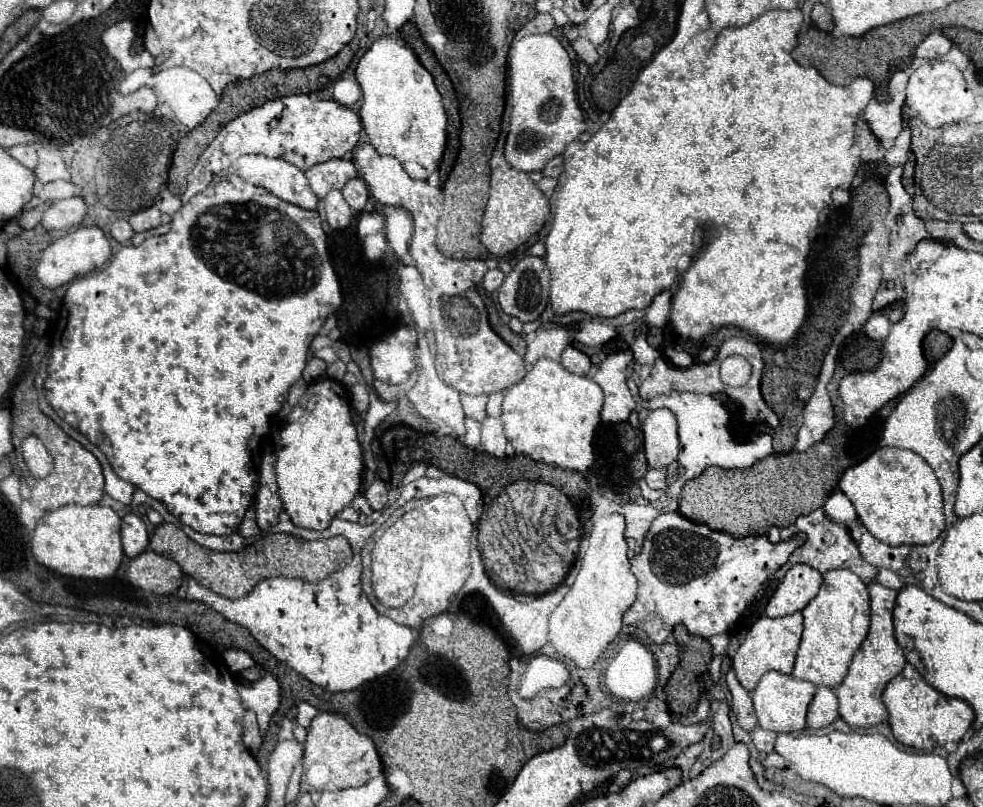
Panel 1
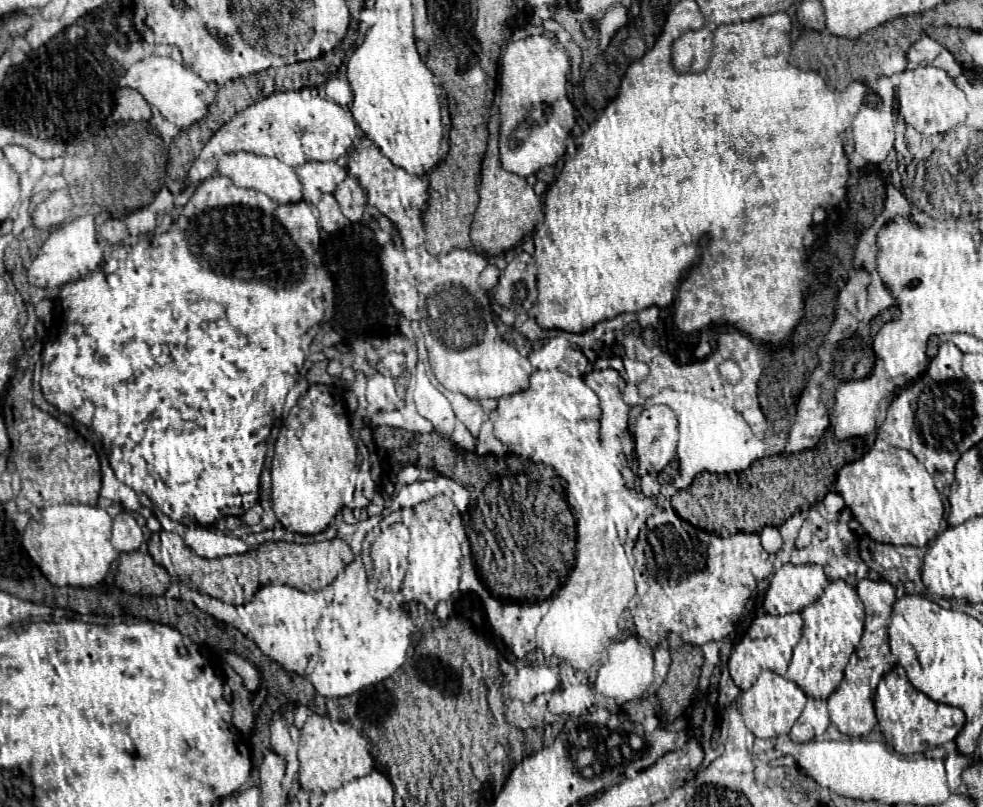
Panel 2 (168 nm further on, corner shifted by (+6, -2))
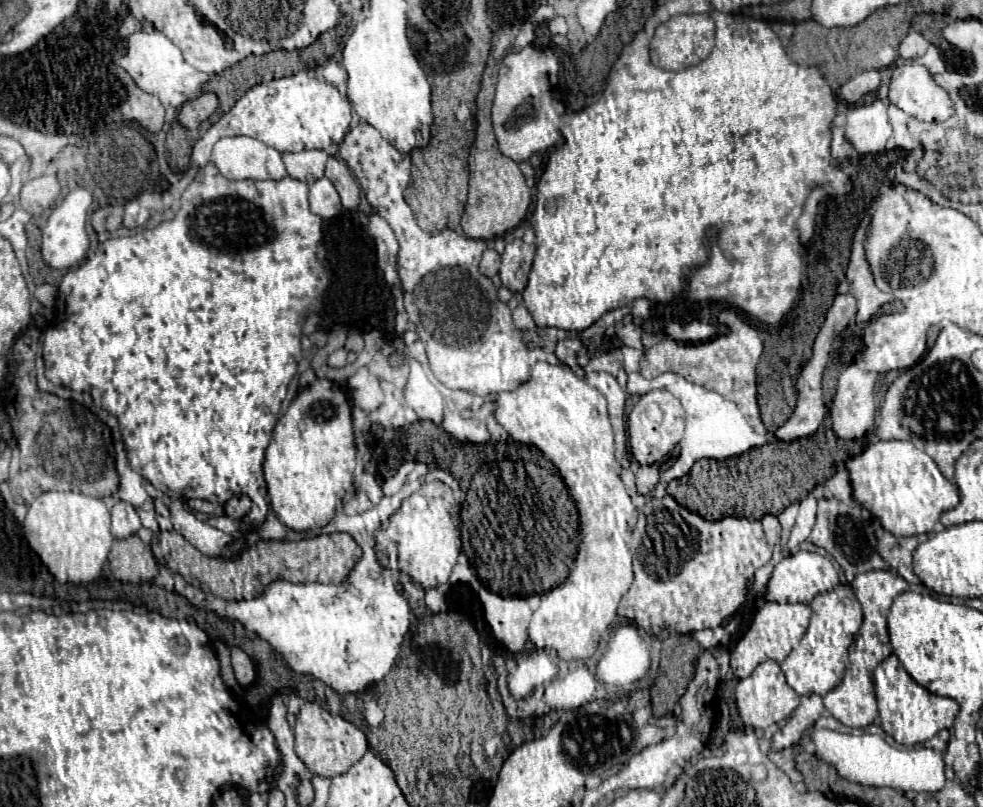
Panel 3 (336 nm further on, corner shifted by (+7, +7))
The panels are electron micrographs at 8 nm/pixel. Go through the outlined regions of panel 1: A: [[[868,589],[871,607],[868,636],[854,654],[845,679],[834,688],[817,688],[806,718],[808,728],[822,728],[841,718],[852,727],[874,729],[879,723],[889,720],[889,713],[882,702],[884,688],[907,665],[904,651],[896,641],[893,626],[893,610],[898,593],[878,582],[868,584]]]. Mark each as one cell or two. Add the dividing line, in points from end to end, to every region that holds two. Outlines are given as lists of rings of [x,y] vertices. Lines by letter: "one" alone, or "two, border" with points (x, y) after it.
A: two, border (833, 688), (833, 693), (838, 699), (839, 717)

